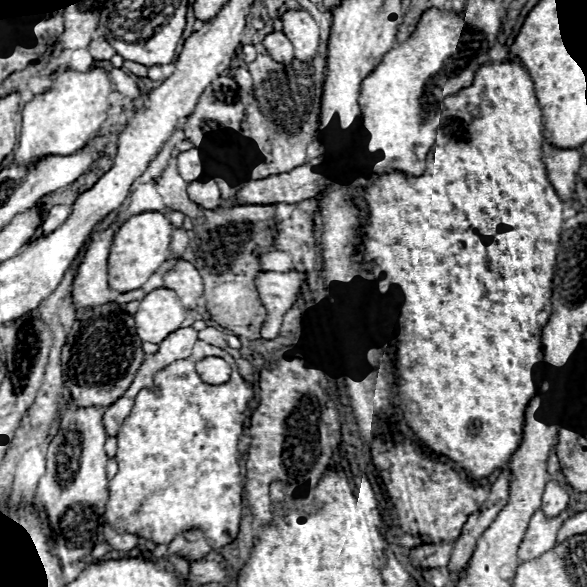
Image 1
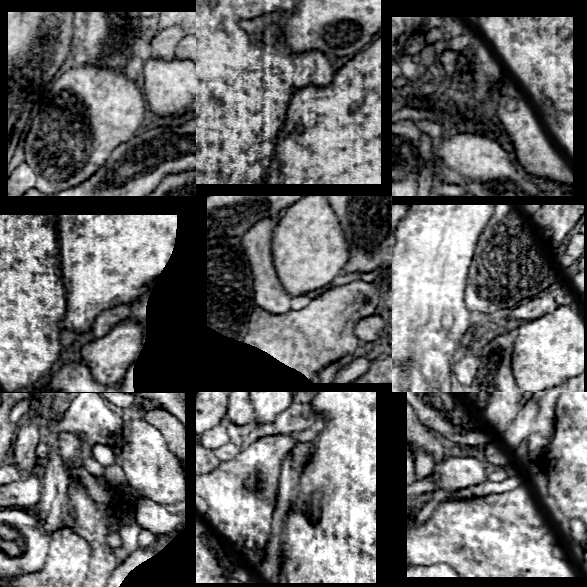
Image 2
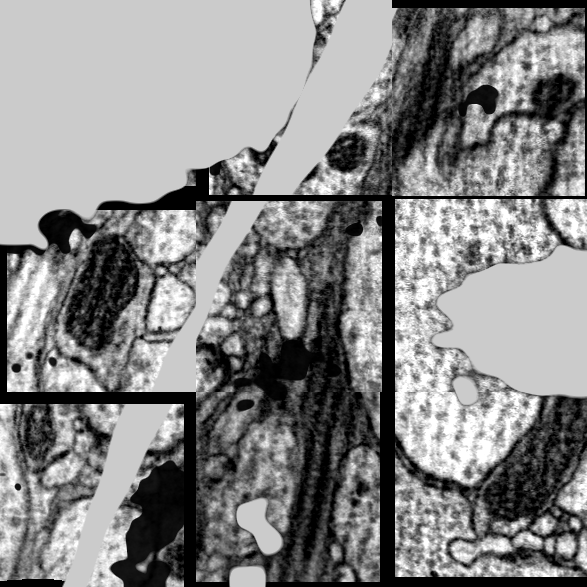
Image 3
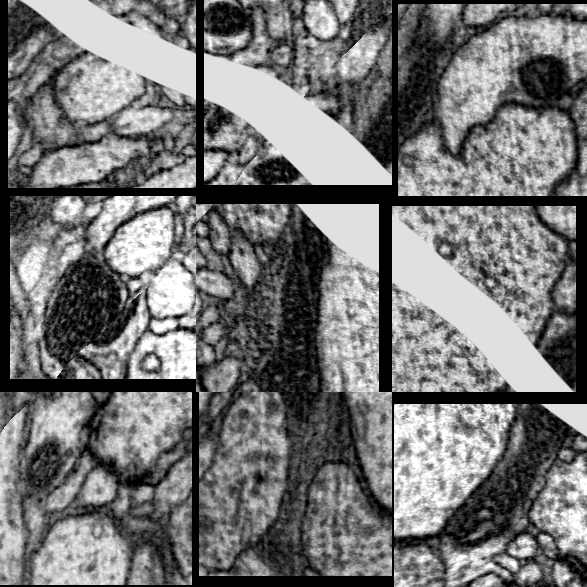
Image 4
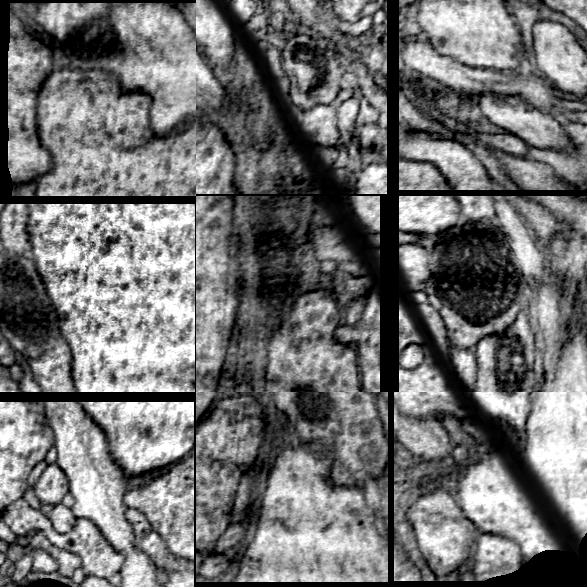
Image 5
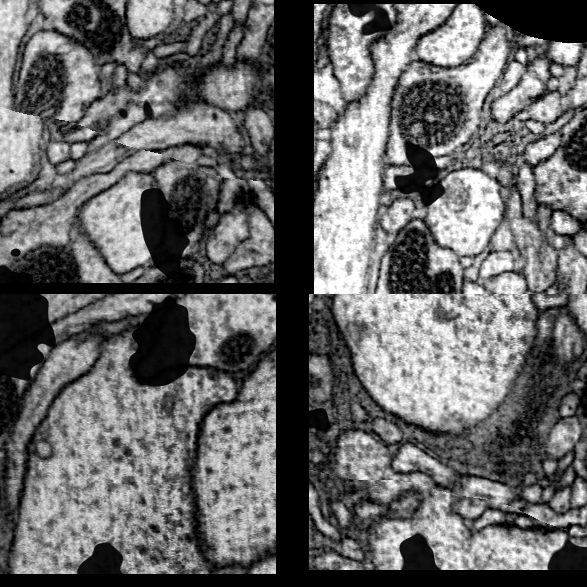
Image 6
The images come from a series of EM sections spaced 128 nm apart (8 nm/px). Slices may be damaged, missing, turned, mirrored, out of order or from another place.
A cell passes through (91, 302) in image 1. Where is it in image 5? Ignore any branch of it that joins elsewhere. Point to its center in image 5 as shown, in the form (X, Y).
(468, 177)

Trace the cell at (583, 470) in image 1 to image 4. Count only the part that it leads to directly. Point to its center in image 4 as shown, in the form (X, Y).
(525, 546)

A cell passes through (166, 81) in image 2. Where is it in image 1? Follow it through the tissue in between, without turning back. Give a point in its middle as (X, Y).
(162, 312)

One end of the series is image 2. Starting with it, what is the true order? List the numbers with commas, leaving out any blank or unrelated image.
2, 6, 3, 4, 5, 1

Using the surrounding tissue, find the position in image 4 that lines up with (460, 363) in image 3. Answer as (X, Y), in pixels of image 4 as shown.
(412, 378)

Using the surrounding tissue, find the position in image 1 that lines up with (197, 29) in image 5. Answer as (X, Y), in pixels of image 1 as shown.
(360, 76)

